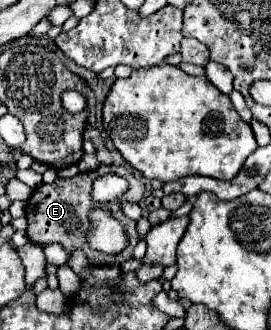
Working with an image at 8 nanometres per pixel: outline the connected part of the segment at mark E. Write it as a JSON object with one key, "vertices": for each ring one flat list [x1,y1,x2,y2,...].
{"vertices":[[101,164,97,170,91,170,91,172,79,172,77,176,73,178,59,178,55,184,41,184,39,188,35,188,33,196,29,198,27,202,27,208,25,212,29,214,29,240,39,244,39,246,49,246,49,244,61,244,69,254,73,254,75,250,83,250,89,258,89,264,91,266,107,266,107,264,121,264,125,260,129,260,133,256,133,248,139,240,139,234,135,230,135,222,129,220,123,210,121,210,121,200,115,200,111,204,107,204,105,208,111,212,111,216,115,216,123,228,125,228,125,234,129,238,129,244,127,248,121,252,121,254,103,254,103,252,97,252,93,248,89,248,89,242,87,242,87,228,89,228,89,212,93,212,93,200,91,200,91,186,93,186,93,180,99,178,101,174,107,174,107,172,117,172,119,176,125,176,129,180,129,190,125,192,125,198,127,202,139,202,143,198,143,192,145,192,145,186,143,182,127,168,123,166,115,166,115,164]]}

